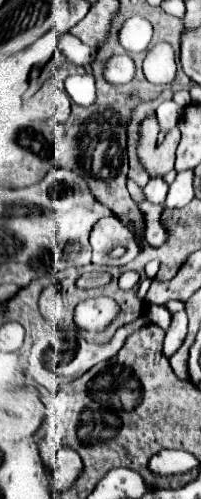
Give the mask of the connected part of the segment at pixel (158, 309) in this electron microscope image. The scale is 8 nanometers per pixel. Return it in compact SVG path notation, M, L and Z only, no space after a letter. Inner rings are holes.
M151 305L149 307L149 311L147 311L147 319L151 321L151 323L155 323L155 325L159 325L161 329L169 329L169 325L171 325L171 313L169 313L169 309L165 307L165 305Z

